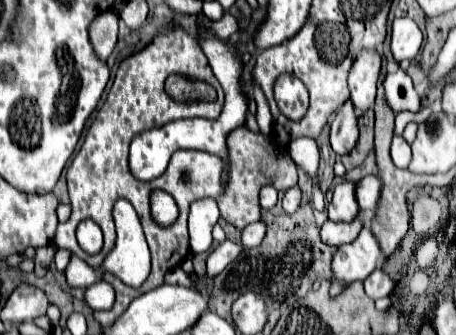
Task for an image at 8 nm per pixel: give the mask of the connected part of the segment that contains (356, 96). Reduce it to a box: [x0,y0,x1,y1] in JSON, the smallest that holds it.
[348,51,380,111]

